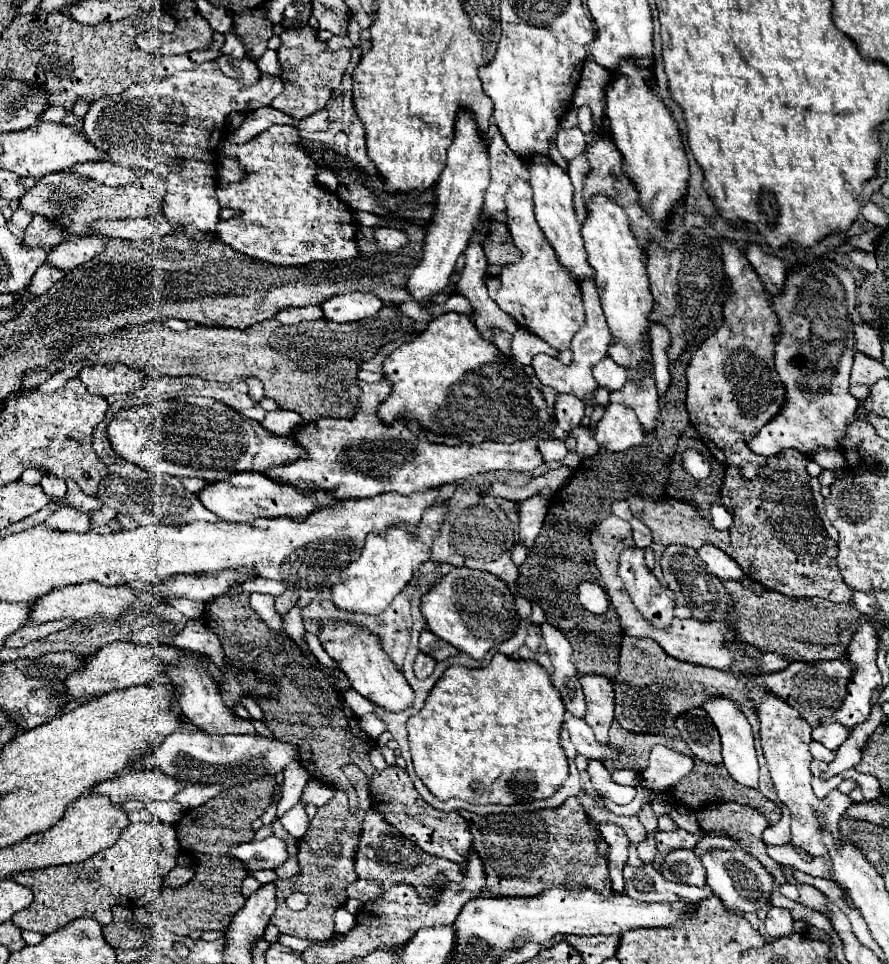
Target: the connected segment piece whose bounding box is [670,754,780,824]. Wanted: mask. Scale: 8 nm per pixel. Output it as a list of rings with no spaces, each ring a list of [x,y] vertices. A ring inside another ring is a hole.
[[[690,754],[690,756],[692,756],[692,760],[694,760],[694,770],[692,770],[688,776],[684,776],[684,778],[672,788],[672,792],[670,792],[670,804],[672,804],[674,808],[686,808],[686,810],[690,810],[690,812],[698,812],[700,808],[710,806],[710,804],[738,802],[738,804],[744,804],[744,806],[750,806],[750,808],[758,810],[758,812],[764,814],[764,818],[768,818],[768,820],[772,818],[770,824],[772,824],[774,820],[778,822],[778,818],[780,818],[780,808],[778,808],[772,800],[760,796],[758,790],[752,790],[752,788],[742,786],[742,784],[738,784],[736,780],[732,780],[732,776],[728,776],[728,770],[724,768],[724,764],[710,764],[710,762],[704,762],[704,760],[696,758],[694,754]]]

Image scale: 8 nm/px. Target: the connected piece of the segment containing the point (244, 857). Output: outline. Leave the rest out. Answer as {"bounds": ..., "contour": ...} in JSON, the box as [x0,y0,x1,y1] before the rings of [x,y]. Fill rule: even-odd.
{"bounds":[230,836,288,872],"contour":[[[270,836],[266,840],[244,844],[244,852],[240,852],[240,846],[236,846],[236,848],[232,848],[230,856],[240,860],[248,872],[260,870],[260,868],[274,870],[288,858],[288,850],[286,850],[286,842],[282,838]]]}

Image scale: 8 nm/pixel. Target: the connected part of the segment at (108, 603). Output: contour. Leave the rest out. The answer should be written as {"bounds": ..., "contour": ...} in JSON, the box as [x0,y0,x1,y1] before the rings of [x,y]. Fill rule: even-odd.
{"bounds":[26,582,136,624],"contour":[[[88,582],[88,584],[74,584],[74,586],[62,586],[54,588],[48,594],[40,596],[34,602],[34,608],[30,612],[30,618],[26,624],[44,624],[48,620],[60,620],[60,618],[92,618],[92,616],[104,616],[110,620],[120,620],[122,622],[122,610],[132,606],[136,602],[136,594],[132,590],[120,590],[120,586],[102,586],[98,582]]]}

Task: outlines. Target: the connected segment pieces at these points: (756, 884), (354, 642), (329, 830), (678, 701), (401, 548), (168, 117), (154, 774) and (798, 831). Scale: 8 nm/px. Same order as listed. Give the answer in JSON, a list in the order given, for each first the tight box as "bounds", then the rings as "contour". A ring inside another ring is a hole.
[{"bounds":[702,848,776,912],"contour":[[[736,848],[736,850],[712,850],[710,856],[702,858],[706,868],[706,882],[712,888],[714,896],[718,896],[728,910],[758,912],[764,904],[770,902],[776,878],[752,854],[744,852],[742,848]]]},{"bounds":[320,622,414,712],"contour":[[[336,622],[336,624],[322,624],[320,630],[320,642],[324,650],[340,664],[340,670],[348,676],[350,684],[358,694],[368,698],[374,706],[398,712],[404,708],[410,708],[414,704],[414,690],[406,682],[404,674],[396,670],[396,666],[388,660],[388,656],[382,652],[376,636],[370,636],[368,630],[362,630],[358,626]]]},{"bounds":[270,764,370,940],"contour":[[[348,764],[344,768],[344,774],[358,792],[358,812],[350,814],[346,808],[330,808],[330,806],[318,808],[314,820],[308,826],[308,832],[298,840],[300,872],[292,878],[276,880],[276,886],[294,886],[294,890],[298,888],[308,896],[308,908],[296,912],[286,906],[286,894],[278,892],[278,906],[270,922],[280,930],[280,934],[306,938],[306,940],[330,940],[334,936],[334,910],[346,904],[348,900],[346,888],[356,878],[354,854],[358,850],[364,816],[370,810],[366,774],[356,764]]]},{"bounds":[614,636,748,734],"contour":[[[624,636],[620,644],[620,672],[614,680],[614,694],[618,722],[630,732],[648,734],[660,734],[668,730],[674,726],[676,716],[698,708],[716,696],[726,696],[742,708],[748,704],[748,700],[744,700],[744,688],[740,688],[740,684],[728,676],[728,672],[680,662],[668,656],[652,638],[632,636]]]},{"bounds":[332,506,444,616],"contour":[[[432,506],[424,512],[418,528],[402,524],[396,528],[388,528],[384,536],[380,534],[368,536],[360,558],[352,562],[348,568],[344,568],[342,580],[332,586],[334,606],[346,612],[360,612],[366,616],[382,614],[394,600],[394,596],[410,582],[414,570],[418,570],[418,566],[428,560],[428,552],[438,532],[440,520],[444,520],[444,508]]]},{"bounds":[84,70,282,234],"contour":[[[186,70],[172,74],[162,80],[154,82],[140,82],[132,84],[132,88],[124,90],[118,96],[104,96],[90,104],[86,116],[84,116],[84,132],[92,144],[102,148],[108,154],[108,160],[120,166],[128,168],[146,168],[150,172],[158,172],[166,180],[167,192],[164,197],[164,214],[175,226],[188,226],[194,224],[198,230],[210,234],[216,232],[218,224],[218,212],[220,204],[216,200],[216,148],[220,142],[220,136],[226,132],[226,118],[234,110],[246,110],[246,114],[270,106],[270,102],[282,92],[282,78],[260,74],[256,84],[242,84],[240,80],[234,80],[220,70]],[[182,158],[182,170],[172,172],[168,164]]]},{"bounds":[90,770,180,804],"contour":[[[130,770],[128,774],[118,774],[110,780],[96,784],[90,792],[108,796],[112,804],[124,804],[130,800],[154,802],[154,800],[174,800],[174,794],[180,790],[176,780],[168,778],[164,772],[150,770]]]},{"bounds":[750,684,852,858],"contour":[[[754,684],[750,686],[750,700],[754,702],[754,714],[760,722],[760,736],[762,736],[762,750],[768,758],[770,778],[778,792],[780,802],[784,802],[792,812],[792,842],[800,850],[810,852],[812,856],[828,858],[828,850],[820,840],[820,826],[828,826],[828,830],[836,836],[838,834],[838,820],[844,810],[852,804],[852,800],[842,792],[830,792],[826,798],[818,800],[812,790],[812,772],[810,762],[812,754],[808,750],[810,744],[810,724],[782,698],[772,694],[768,688]],[[814,812],[824,812],[824,820],[818,820]]]}]

